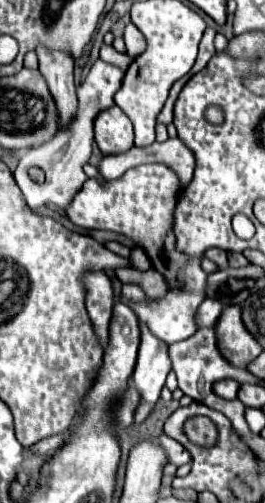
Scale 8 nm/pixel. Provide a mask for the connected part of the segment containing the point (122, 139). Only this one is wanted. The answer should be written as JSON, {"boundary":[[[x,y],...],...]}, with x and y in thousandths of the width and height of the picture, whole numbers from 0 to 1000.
{"boundary":[[[415,213],[385,221],[355,241],[362,288],[377,292],[385,308],[460,304],[506,288],[506,260],[491,237],[468,229],[453,213]]]}

